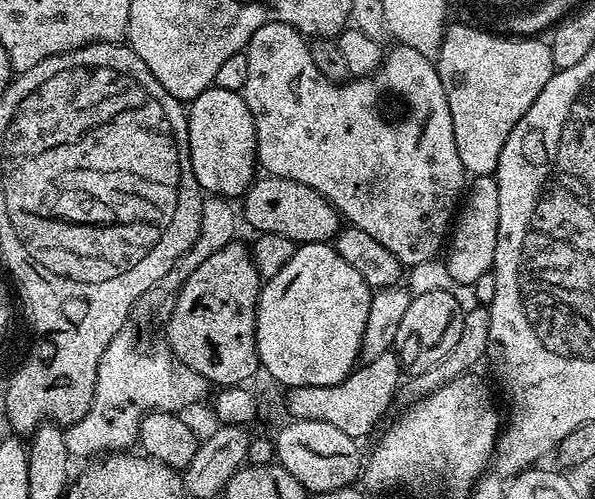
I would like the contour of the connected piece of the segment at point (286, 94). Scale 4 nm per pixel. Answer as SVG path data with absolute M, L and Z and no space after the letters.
M268 22L254 32L243 53L247 56L247 84L244 96L247 108L251 108L251 116L255 120L257 133L257 160L266 175L287 180L299 180L299 184L307 184L307 188L315 188L330 204L337 209L338 214L350 226L363 228L367 236L375 236L391 256L401 261L402 267L421 266L429 262L437 253L442 253L455 218L455 211L463 198L467 186L467 175L463 168L463 160L459 160L459 148L455 148L455 132L451 124L451 108L447 104L443 80L439 80L439 72L434 59L423 52L415 52L415 48L402 44L394 45L394 50L384 55L381 67L372 76L357 76L344 84L332 82L323 76L312 59L310 43L303 37L301 31L285 22Z

